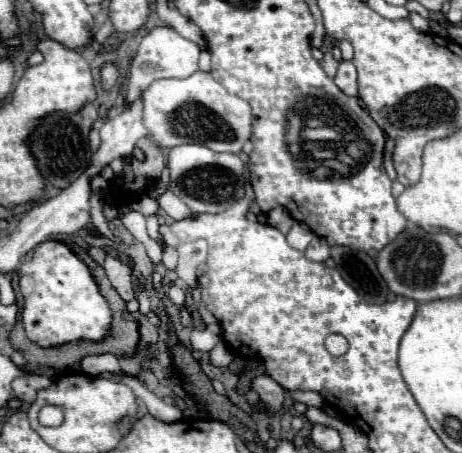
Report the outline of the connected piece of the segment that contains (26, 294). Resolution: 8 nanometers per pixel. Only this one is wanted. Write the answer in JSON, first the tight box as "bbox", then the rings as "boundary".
{"bbox":[19,240,113,348],"boundary":[[[59,240],[41,242],[31,260],[21,264],[19,286],[25,300],[21,312],[27,338],[41,348],[57,348],[63,344],[91,340],[101,342],[111,334],[113,312],[99,292],[95,278],[85,262],[81,262],[69,246]]]}

